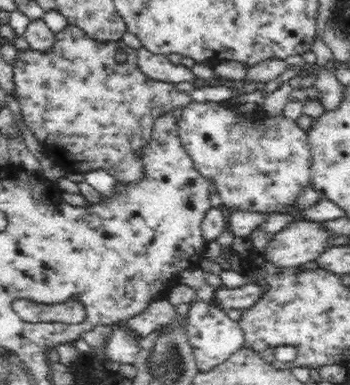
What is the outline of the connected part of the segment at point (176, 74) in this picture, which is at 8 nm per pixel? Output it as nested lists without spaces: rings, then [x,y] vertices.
[[[143,46],[136,52],[139,68],[153,80],[176,84],[178,82],[192,82],[196,78],[191,67],[187,67],[183,63],[173,64],[166,55],[154,54]]]

